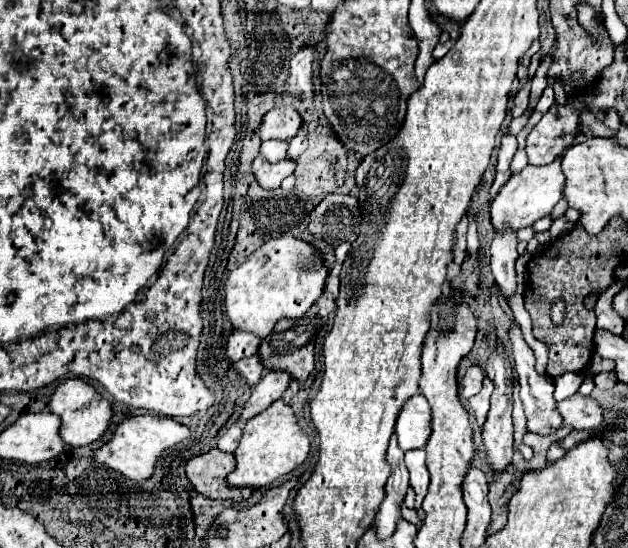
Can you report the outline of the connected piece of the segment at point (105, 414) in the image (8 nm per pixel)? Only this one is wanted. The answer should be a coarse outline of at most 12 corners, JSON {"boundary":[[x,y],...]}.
{"boundary":[[80,378],[56,386],[50,410],[70,446],[100,440],[110,402]]}

